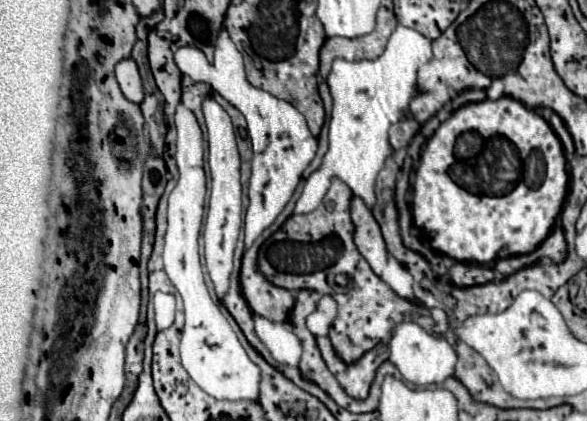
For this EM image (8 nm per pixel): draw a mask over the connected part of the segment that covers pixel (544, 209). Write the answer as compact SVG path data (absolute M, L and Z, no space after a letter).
M501 97L497 101L485 99L479 103L467 103L461 109L457 109L445 123L441 123L441 127L433 133L433 137L425 143L423 155L421 155L421 165L415 173L415 183L413 183L413 219L415 225L421 227L429 239L431 239L431 247L447 257L453 257L457 261L475 261L475 263L491 263L497 259L505 259L511 255L523 255L523 253L531 253L539 243L545 241L545 237L549 235L557 215L561 213L565 195L567 195L567 187L569 187L569 173L567 173L567 161L563 155L563 145L559 141L559 137L555 135L555 131L551 129L551 125L537 115L535 111L529 111L521 101L513 99L513 97Z

